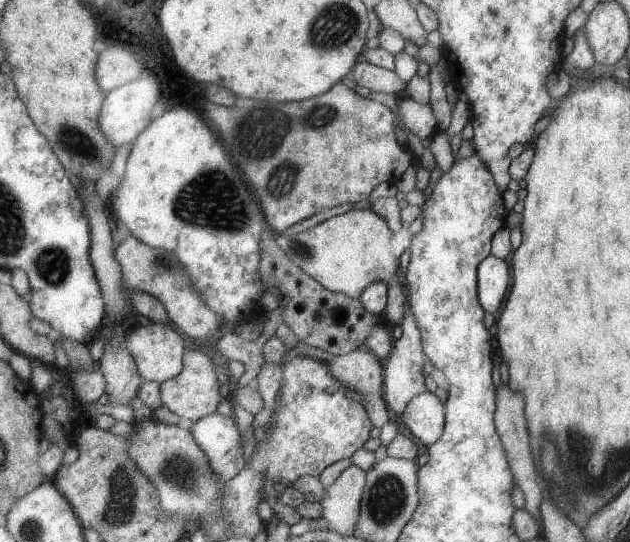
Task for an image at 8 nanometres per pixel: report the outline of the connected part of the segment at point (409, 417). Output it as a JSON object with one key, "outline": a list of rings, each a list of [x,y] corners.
{"outline":[[[426,391],[409,401],[402,419],[411,433],[430,447],[445,432],[447,407],[434,392]]]}

